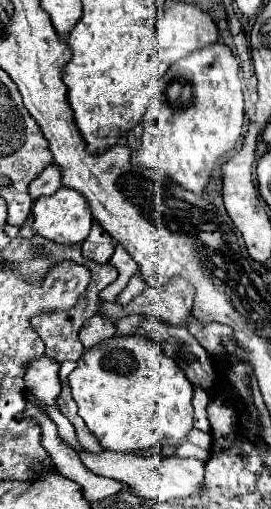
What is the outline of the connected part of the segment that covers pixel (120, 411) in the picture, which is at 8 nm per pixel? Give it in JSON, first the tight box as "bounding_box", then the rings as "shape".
{"bounding_box":[69,336,193,452],"shape":[[[111,336],[99,346],[85,350],[77,360],[75,370],[69,374],[69,386],[73,400],[79,406],[79,416],[107,450],[127,452],[147,450],[151,446],[177,446],[193,428],[193,386],[177,362],[165,356],[155,342],[149,342],[149,338]]]}

